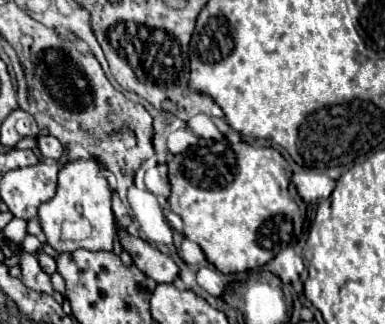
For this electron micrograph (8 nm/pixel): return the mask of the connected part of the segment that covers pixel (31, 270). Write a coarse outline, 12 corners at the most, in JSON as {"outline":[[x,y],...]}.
{"outline":[[20,247],[22,283],[34,291],[52,295],[50,275],[40,269],[36,255]]}

